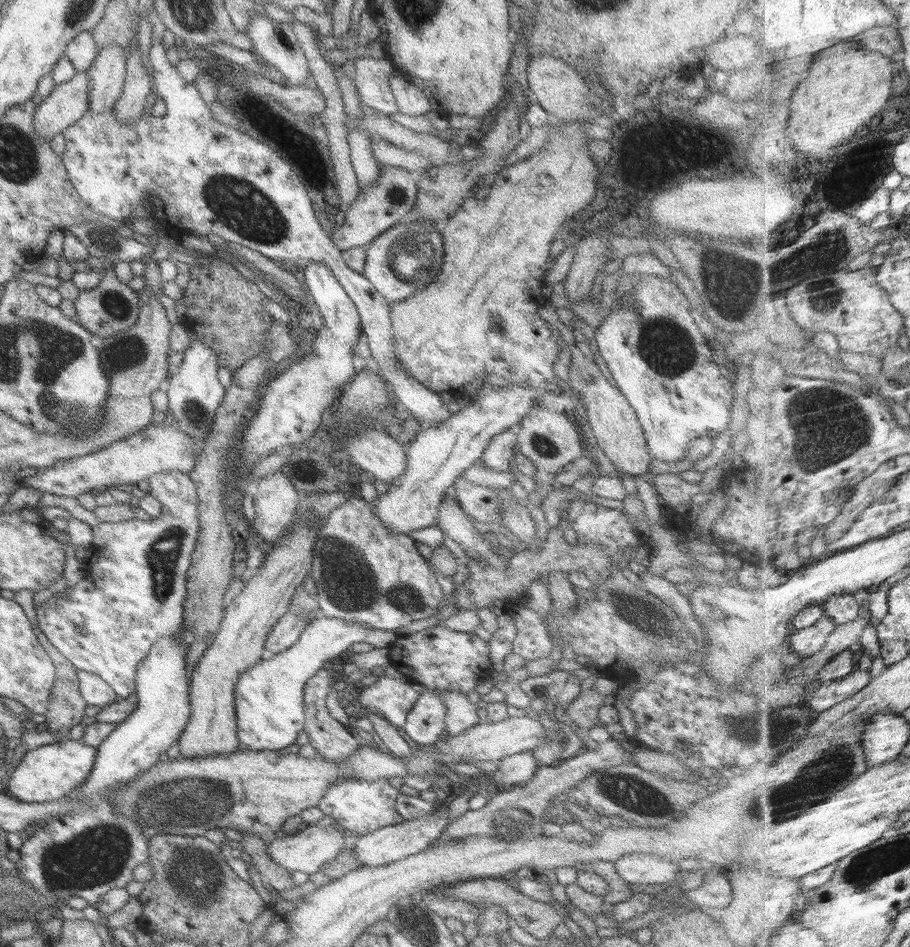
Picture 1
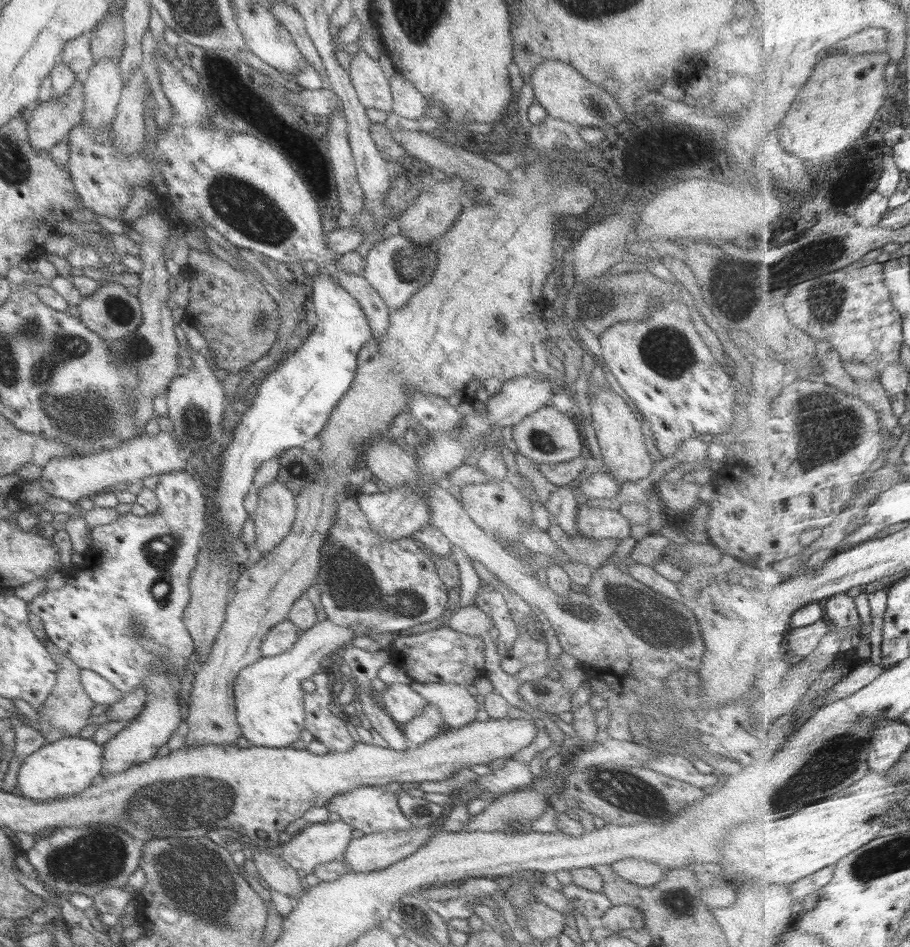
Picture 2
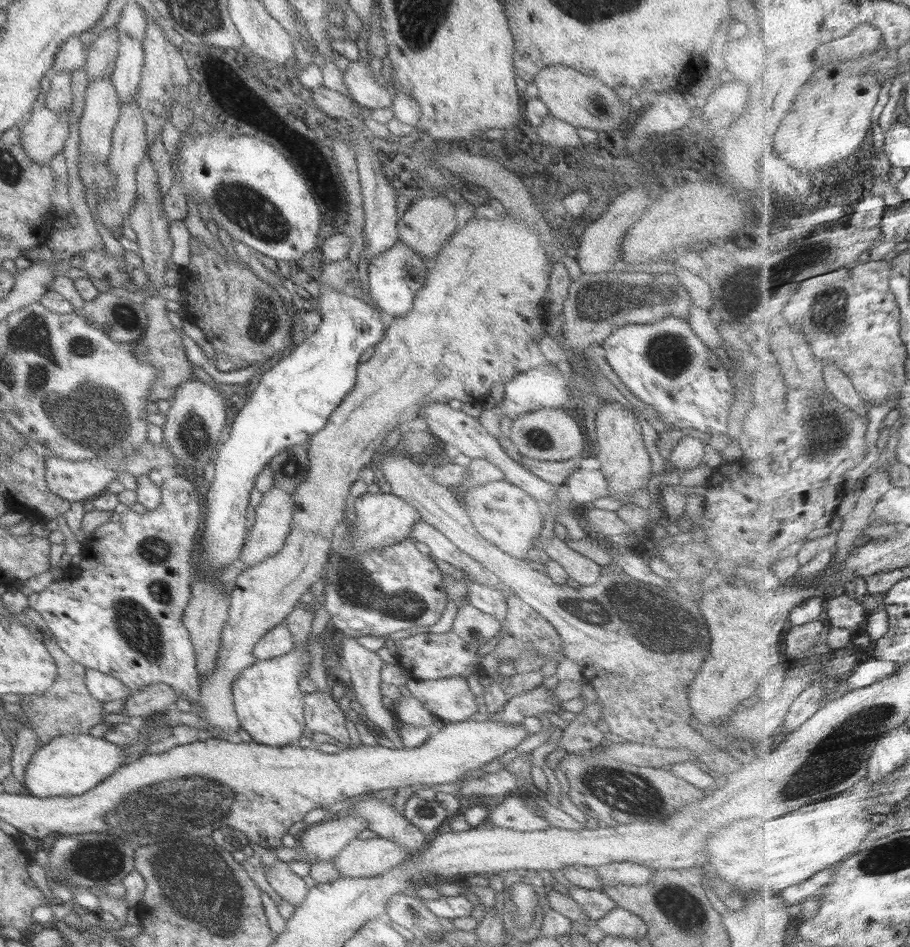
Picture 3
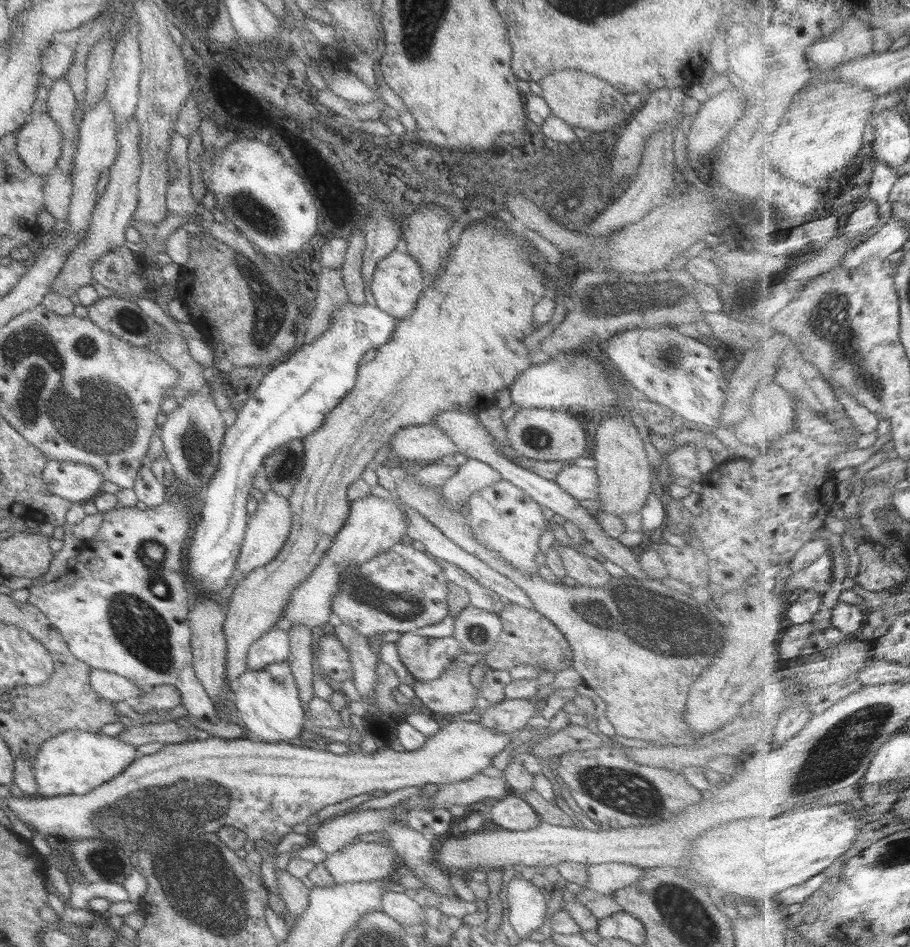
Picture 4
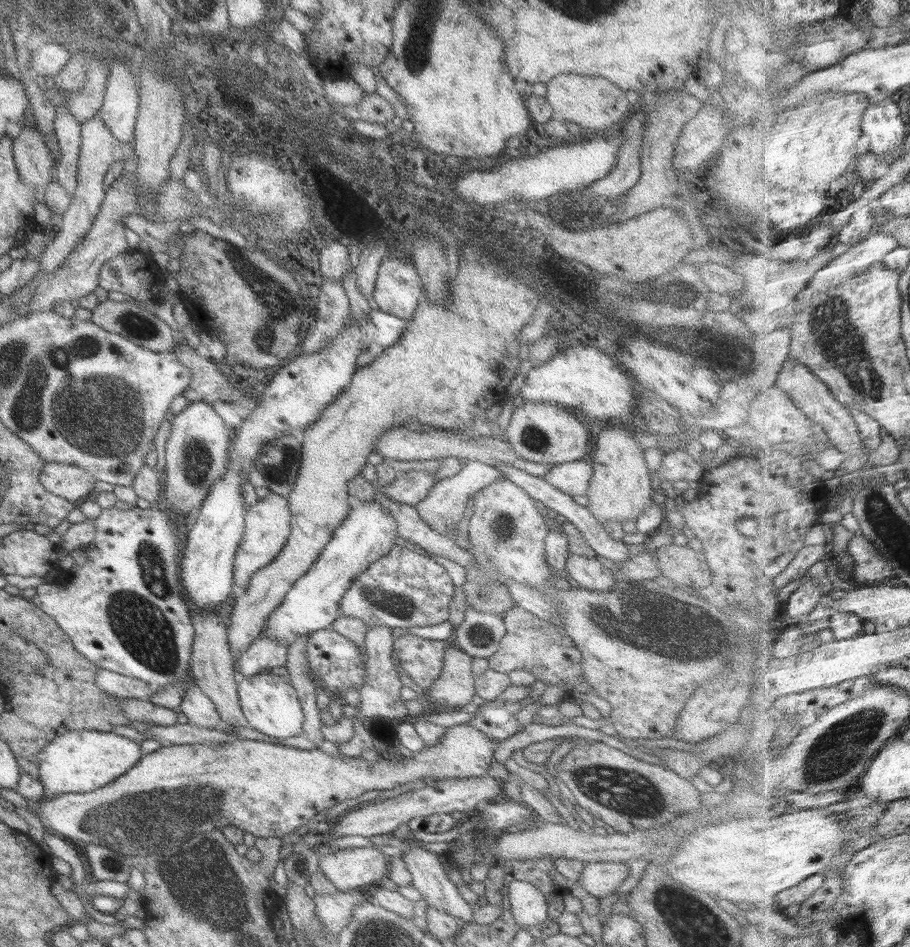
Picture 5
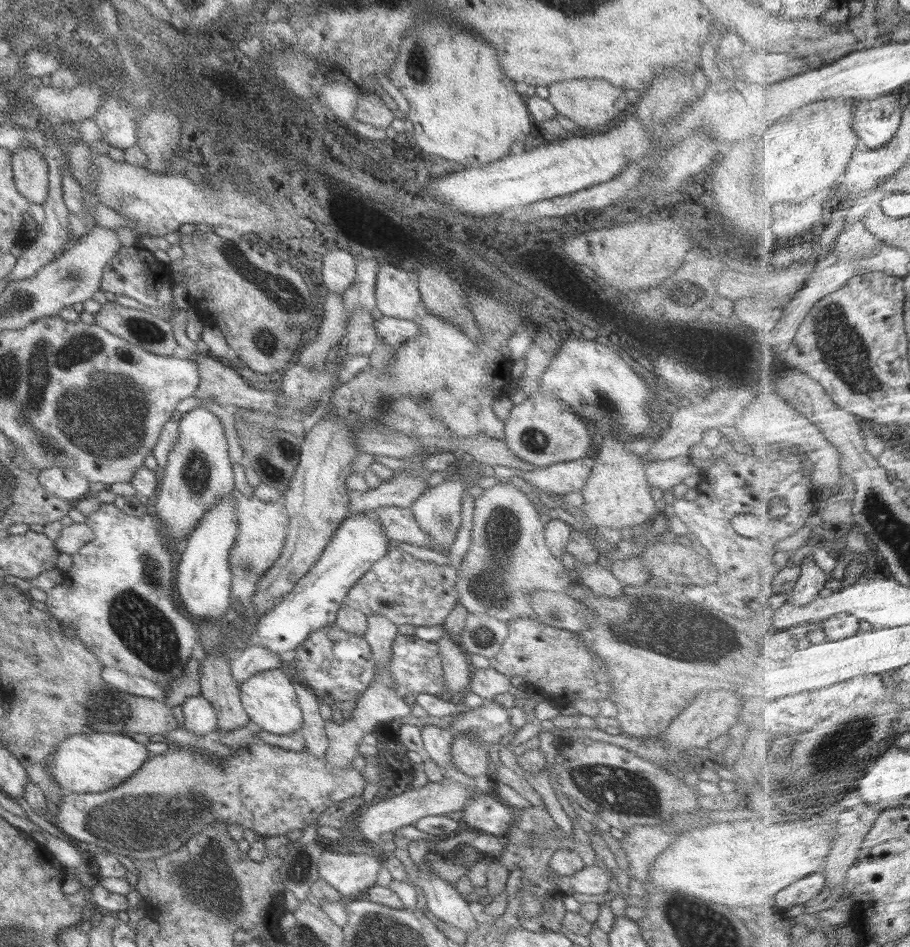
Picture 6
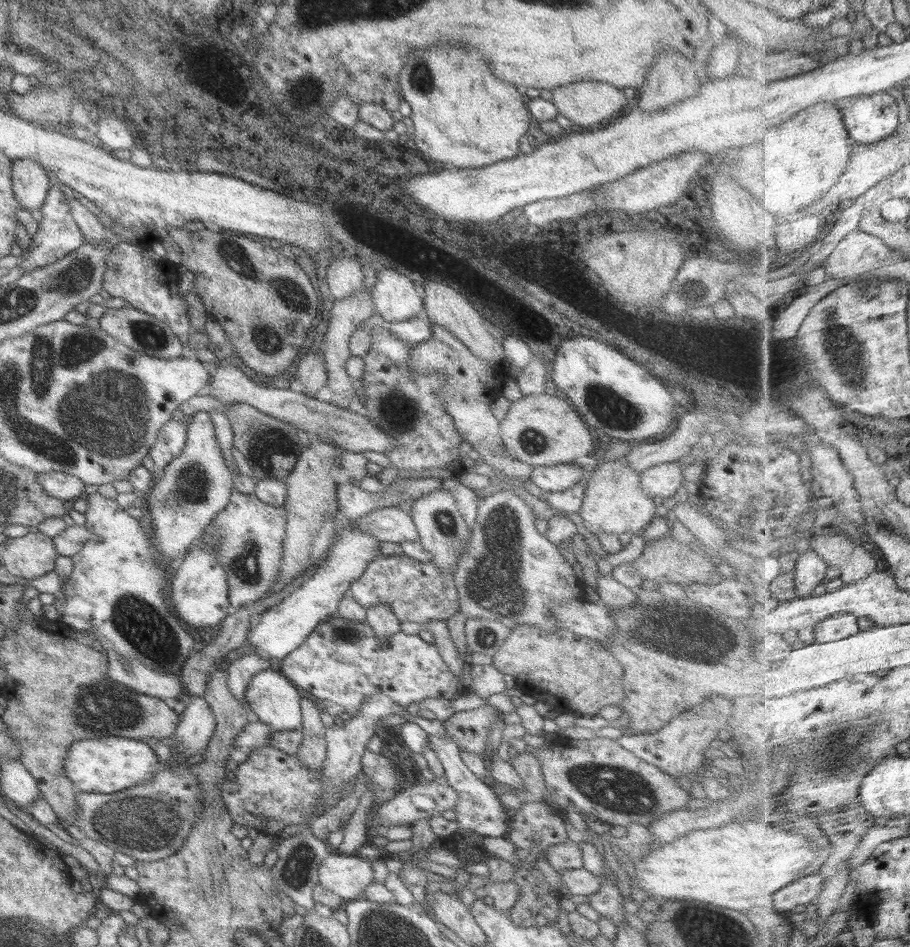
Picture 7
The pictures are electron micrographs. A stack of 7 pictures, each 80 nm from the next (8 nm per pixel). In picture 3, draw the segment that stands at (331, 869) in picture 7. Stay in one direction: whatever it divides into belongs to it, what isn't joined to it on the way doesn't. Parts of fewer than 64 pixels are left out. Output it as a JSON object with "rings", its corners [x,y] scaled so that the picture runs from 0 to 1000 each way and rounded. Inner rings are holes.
{"rings":[[[424,885],[392,886],[380,891],[363,909],[376,927],[403,927],[423,923],[441,911],[446,900]]]}

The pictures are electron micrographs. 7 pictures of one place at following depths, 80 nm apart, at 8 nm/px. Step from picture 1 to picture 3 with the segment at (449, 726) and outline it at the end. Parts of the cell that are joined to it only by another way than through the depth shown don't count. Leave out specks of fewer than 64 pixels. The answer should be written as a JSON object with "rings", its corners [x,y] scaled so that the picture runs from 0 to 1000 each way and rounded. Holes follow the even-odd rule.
{"rings":[[[447,715],[444,723],[449,733],[478,757],[481,765],[509,762],[526,751],[520,740],[521,733],[509,715],[466,719]]]}

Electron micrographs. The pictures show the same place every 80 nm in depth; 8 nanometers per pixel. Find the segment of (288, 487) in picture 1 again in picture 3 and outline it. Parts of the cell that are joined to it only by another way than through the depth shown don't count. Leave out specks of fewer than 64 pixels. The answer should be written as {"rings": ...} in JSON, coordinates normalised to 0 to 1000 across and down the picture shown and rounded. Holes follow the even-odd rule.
{"rings":[[[299,513],[288,521],[263,585],[269,598],[279,598],[310,578],[319,559],[321,541],[322,529],[310,517]]]}

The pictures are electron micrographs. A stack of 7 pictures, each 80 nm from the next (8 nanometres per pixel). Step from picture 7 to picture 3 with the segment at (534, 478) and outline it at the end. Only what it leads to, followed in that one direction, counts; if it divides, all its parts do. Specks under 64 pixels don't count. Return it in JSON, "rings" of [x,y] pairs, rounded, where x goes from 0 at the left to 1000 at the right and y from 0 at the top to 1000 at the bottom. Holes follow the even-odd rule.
{"rings":[[[632,495],[620,507],[627,531],[637,534],[640,531],[649,531],[656,526],[668,524],[667,509],[664,508],[660,497]]]}

